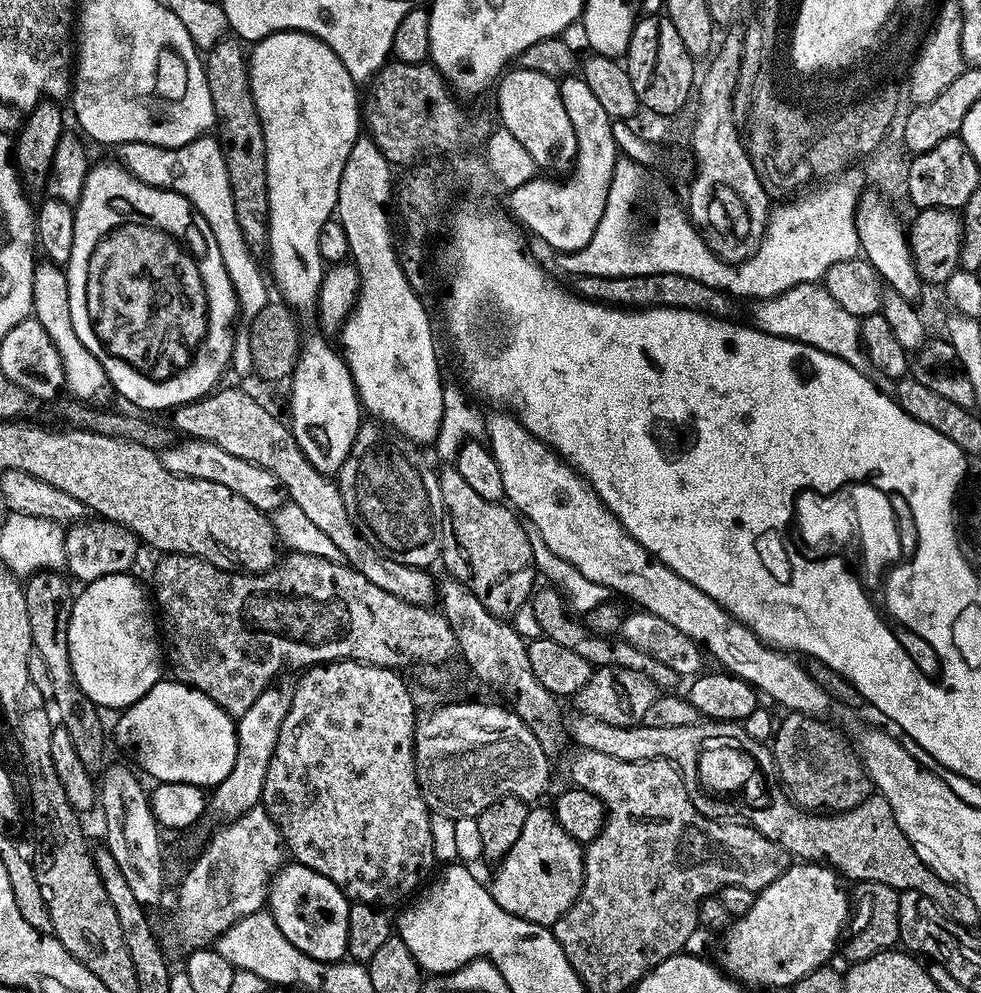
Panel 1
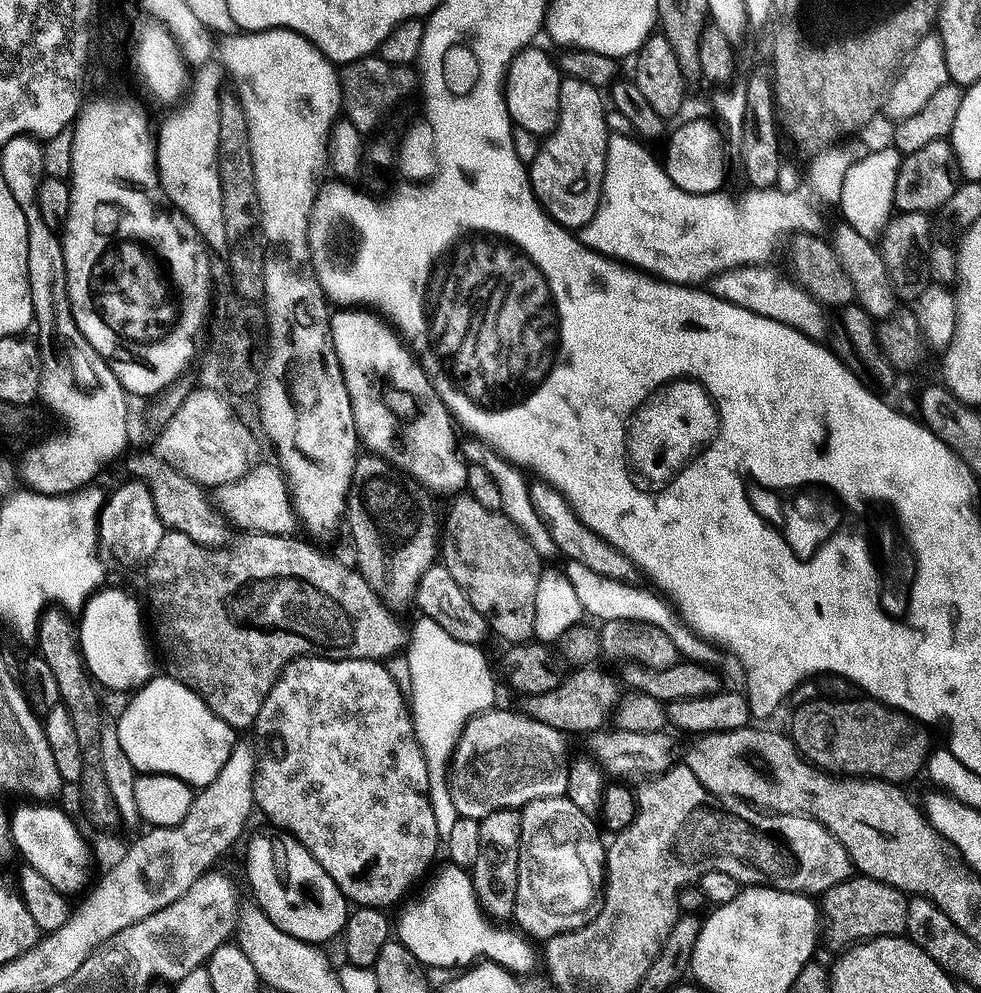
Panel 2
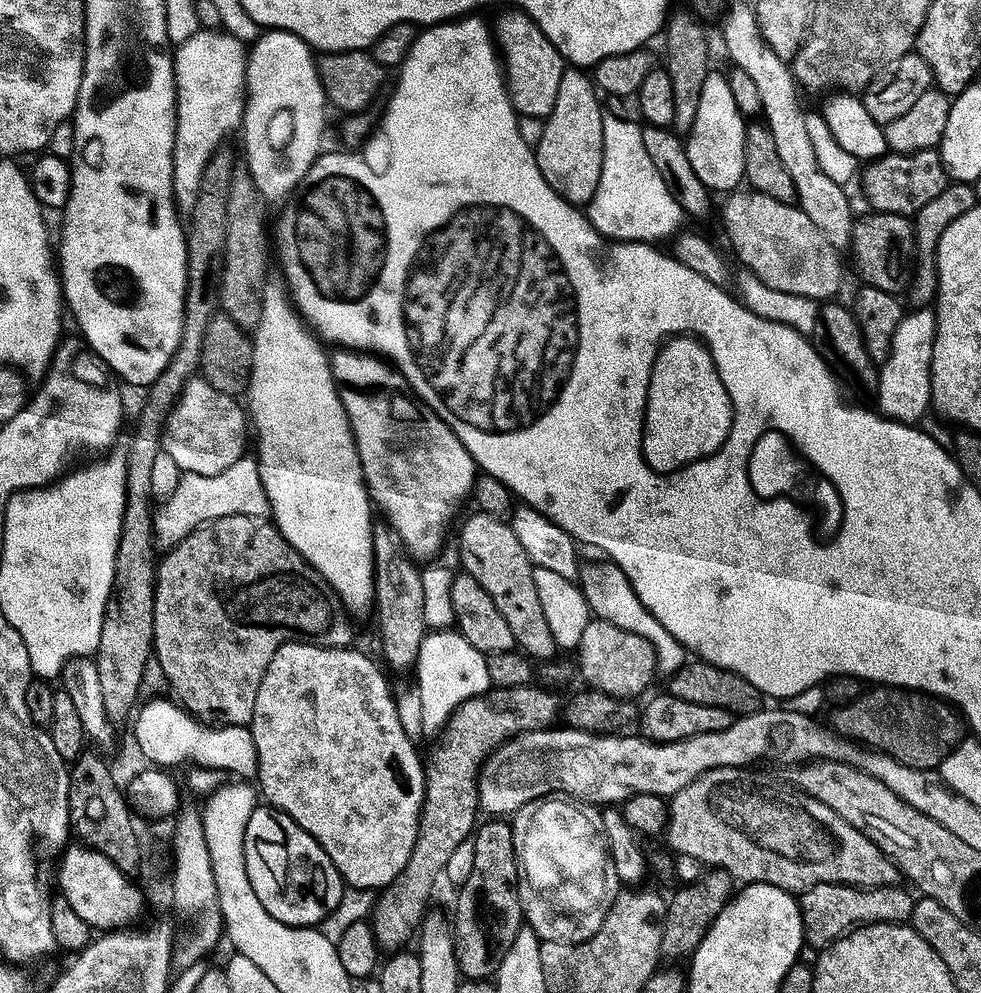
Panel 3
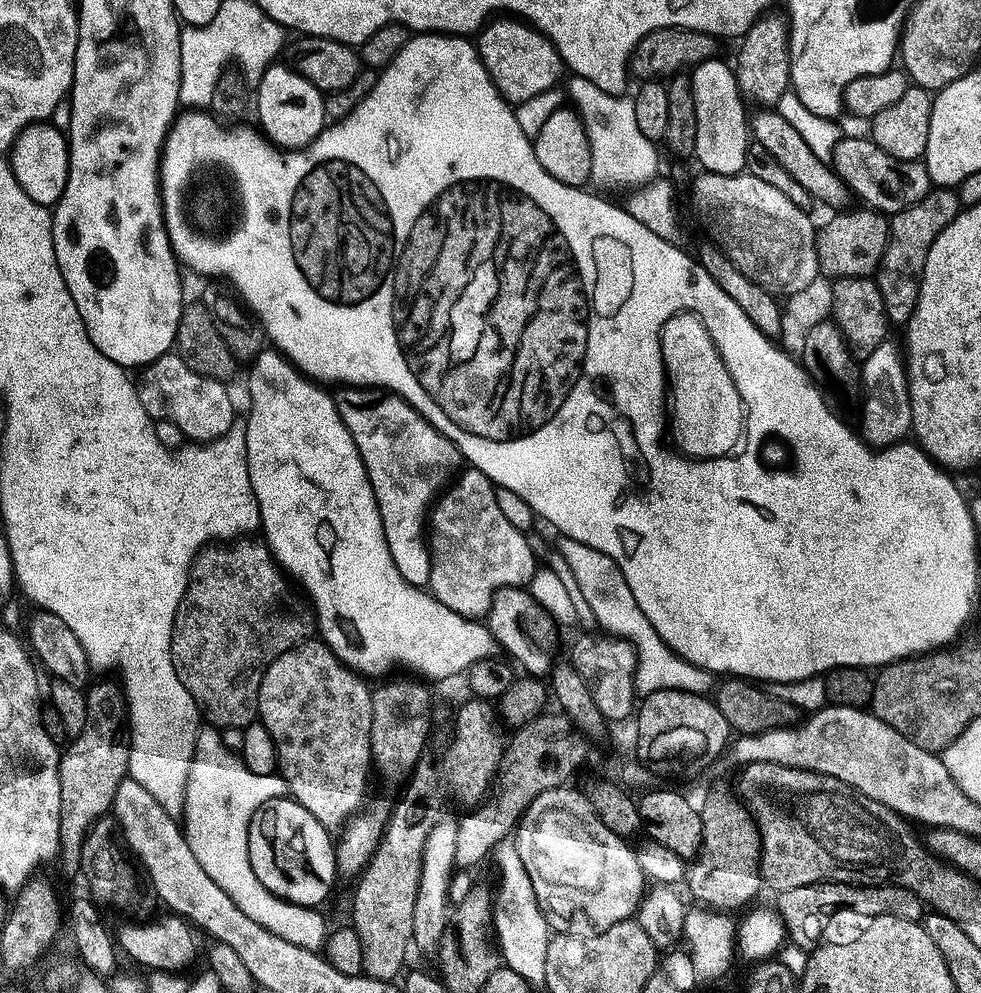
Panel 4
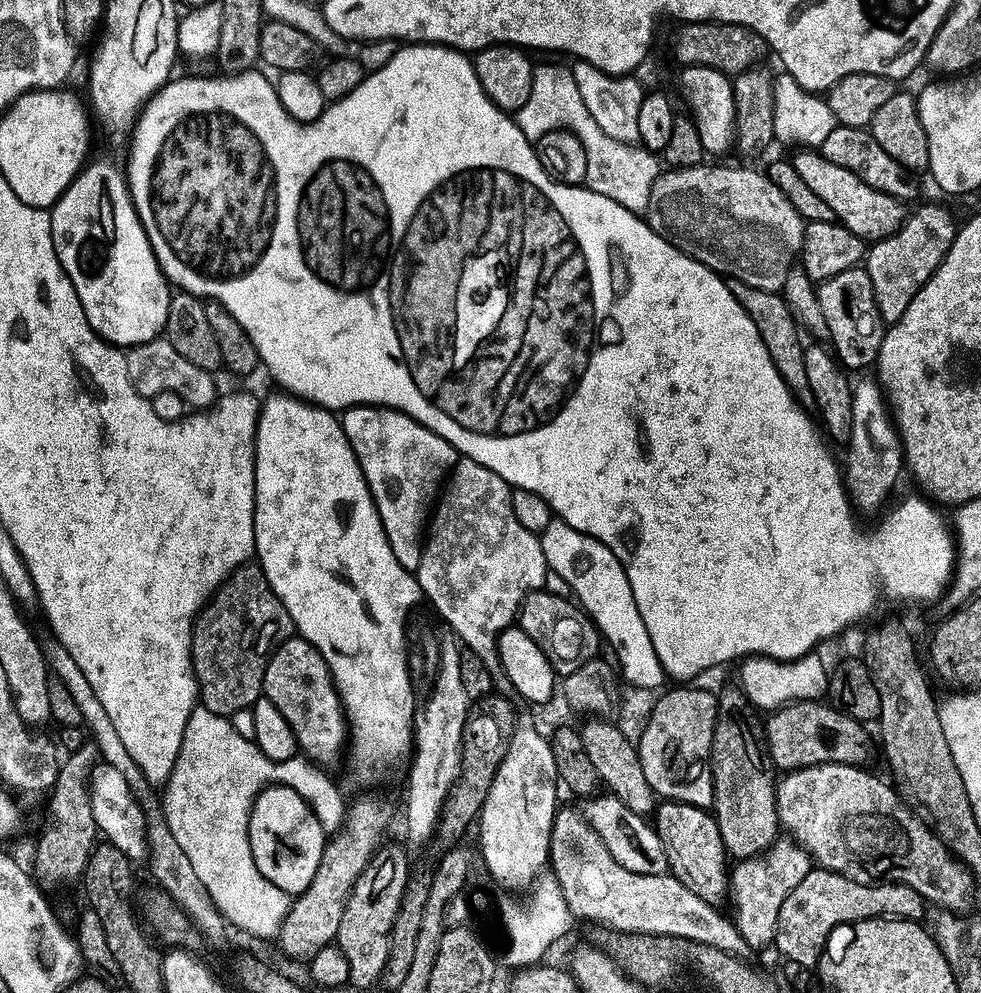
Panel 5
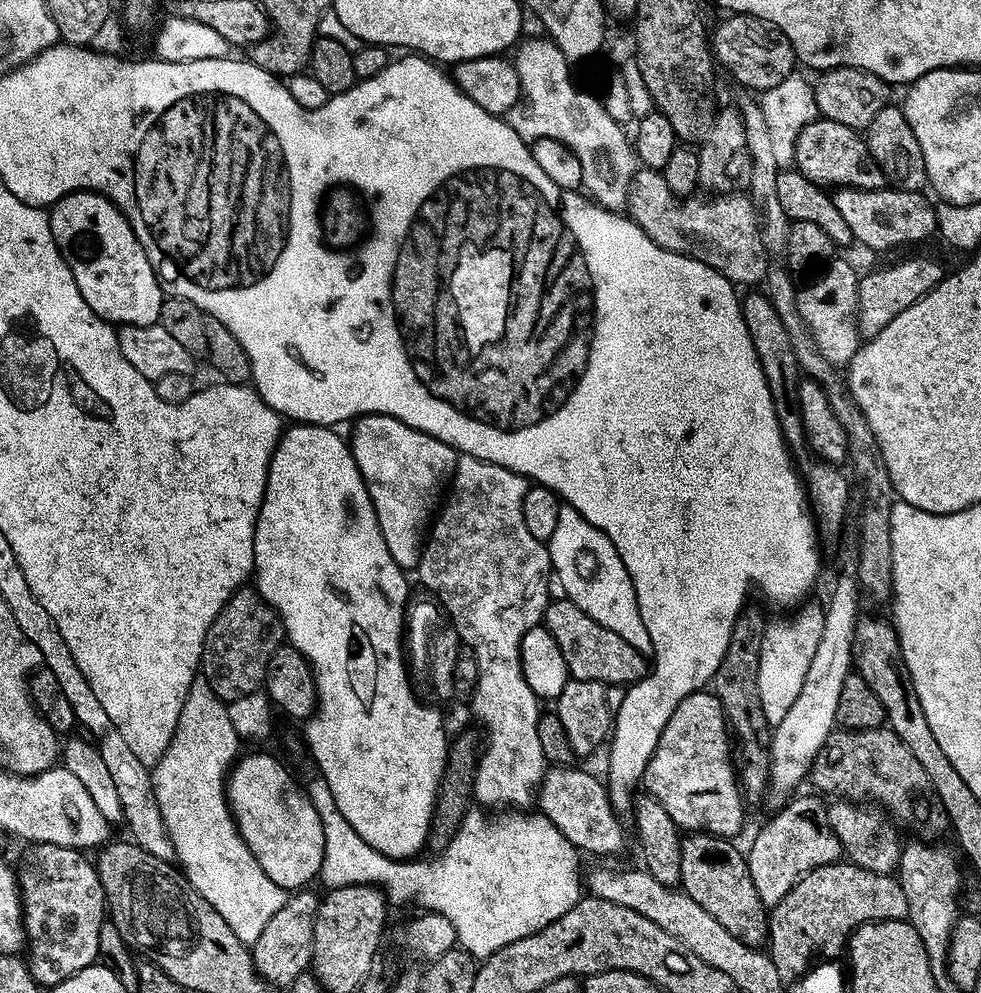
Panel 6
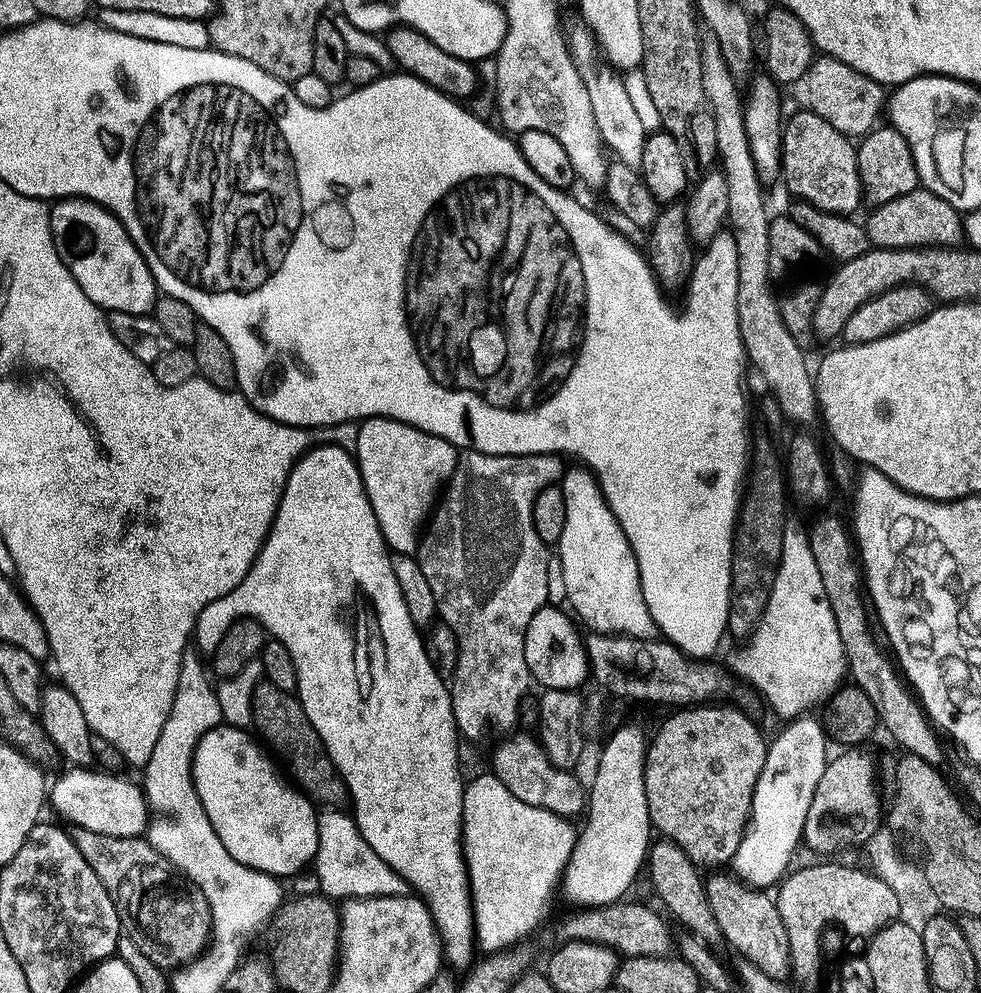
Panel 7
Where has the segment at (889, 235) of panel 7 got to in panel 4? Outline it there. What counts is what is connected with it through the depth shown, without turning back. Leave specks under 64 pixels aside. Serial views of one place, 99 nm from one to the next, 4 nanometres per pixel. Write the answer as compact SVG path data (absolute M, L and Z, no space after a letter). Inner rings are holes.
M760 110L756 113L758 113L757 116L753 115L750 120L751 139L757 145L764 147L778 164L812 196L817 205L825 204L828 208L843 209L847 205L844 203L848 198L850 199L850 191L847 184L836 175L835 167L831 163L819 160L814 150L806 146L806 138L802 138L802 134L798 134L798 130L794 130L794 126L790 126L790 122L786 122L786 118L782 118L779 111Z

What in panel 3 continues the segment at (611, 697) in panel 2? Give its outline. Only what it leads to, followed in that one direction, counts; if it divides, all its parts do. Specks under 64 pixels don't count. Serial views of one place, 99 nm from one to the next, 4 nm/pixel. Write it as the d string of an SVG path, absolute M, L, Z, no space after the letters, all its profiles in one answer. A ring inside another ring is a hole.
M539 686L498 688L484 696L475 696L454 713L448 727L439 737L440 745L426 760L428 789L424 813L420 819L418 842L414 854L401 876L379 893L376 913L370 916L372 929L381 949L396 954L417 939L421 925L429 913L428 903L436 888L436 879L443 877L447 863L458 846L473 839L478 828L480 810L480 769L492 753L522 732L543 732L562 716L562 700L555 691Z

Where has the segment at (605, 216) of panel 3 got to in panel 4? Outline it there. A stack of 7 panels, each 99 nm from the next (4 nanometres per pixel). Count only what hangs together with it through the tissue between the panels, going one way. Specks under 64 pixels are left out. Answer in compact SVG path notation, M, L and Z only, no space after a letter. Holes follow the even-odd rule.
M573 75L567 81L568 92L572 95L571 103L584 119L590 148L592 150L593 185L601 188L604 194L612 194L615 188L639 190L655 181L661 175L660 152L657 145L638 127L638 110L635 99L606 94L606 90L598 90L594 82L586 82L586 78Z

